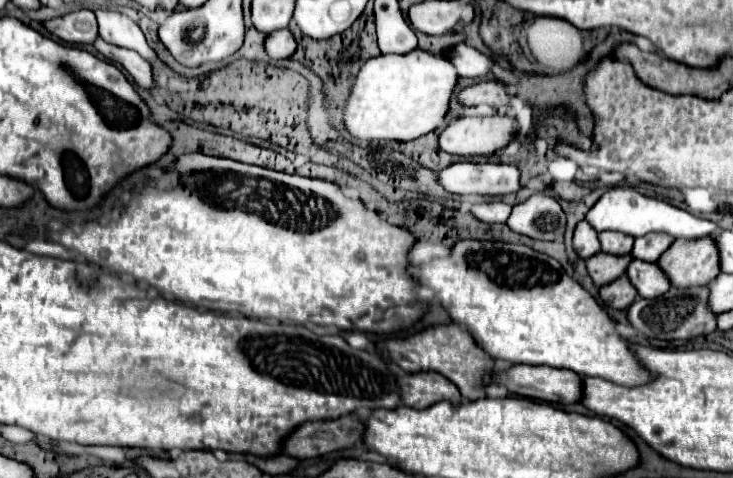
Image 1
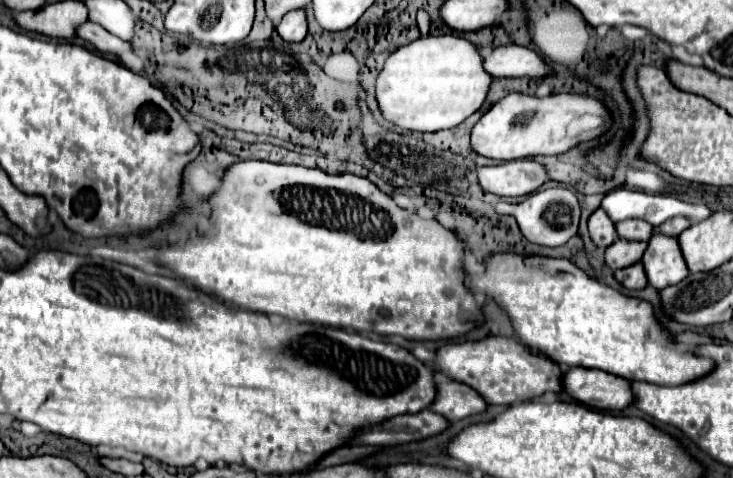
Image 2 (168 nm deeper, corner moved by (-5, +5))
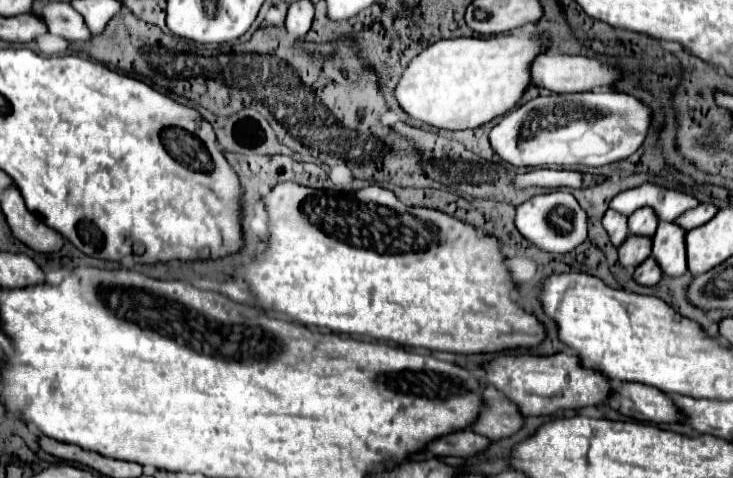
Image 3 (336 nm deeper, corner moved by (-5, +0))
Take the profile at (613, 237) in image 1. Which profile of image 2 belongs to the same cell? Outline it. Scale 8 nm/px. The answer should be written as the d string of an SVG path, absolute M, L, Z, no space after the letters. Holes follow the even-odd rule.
M626 219L616 223L618 237L622 239L632 239L632 241L648 241L652 237L652 225L646 223L644 219Z

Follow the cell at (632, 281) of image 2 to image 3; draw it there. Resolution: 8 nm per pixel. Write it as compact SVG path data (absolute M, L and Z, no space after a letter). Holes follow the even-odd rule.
M652 256L650 258L646 258L636 270L634 270L634 282L638 282L640 286L654 286L660 278L662 278L662 274L660 274L660 268L658 268L658 264L656 264L656 260L652 260Z

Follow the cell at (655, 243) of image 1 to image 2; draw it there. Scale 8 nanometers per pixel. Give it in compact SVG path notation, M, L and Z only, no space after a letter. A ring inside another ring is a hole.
M672 217L672 219L668 219L666 223L662 223L662 225L660 225L658 229L654 229L654 231L676 237L676 235L680 235L688 225L692 225L690 219L686 219L686 217Z

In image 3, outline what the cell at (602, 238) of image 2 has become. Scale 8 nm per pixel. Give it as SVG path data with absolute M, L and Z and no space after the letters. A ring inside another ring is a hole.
M608 210L608 212L604 214L604 218L602 218L602 226L604 226L604 230L608 232L612 246L616 246L616 248L618 248L618 246L626 240L626 236L628 236L626 220L628 220L626 216L622 216L622 214L614 212L614 210Z

